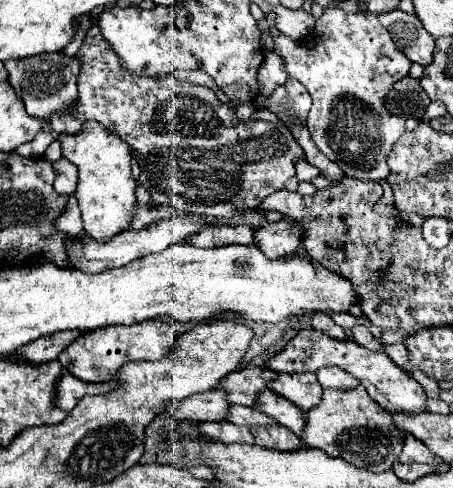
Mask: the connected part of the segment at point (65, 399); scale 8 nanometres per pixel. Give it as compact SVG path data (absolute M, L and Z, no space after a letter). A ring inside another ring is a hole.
M64 372L60 376L60 380L56 382L56 408L68 412L74 408L74 404L88 394L108 394L114 388L120 388L122 384L118 380L110 380L110 382L100 382L100 384L88 384L78 380L76 376L72 376L70 372Z

